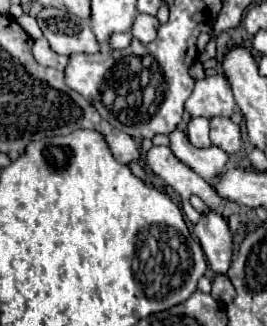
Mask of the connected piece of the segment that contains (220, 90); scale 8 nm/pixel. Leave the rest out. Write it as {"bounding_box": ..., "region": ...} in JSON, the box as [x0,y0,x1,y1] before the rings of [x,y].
{"bounding_box":[184,75,236,117],"region":[[[214,75],[196,81],[184,109],[190,113],[190,117],[230,117],[236,111],[236,101],[228,79],[224,75]]]}

